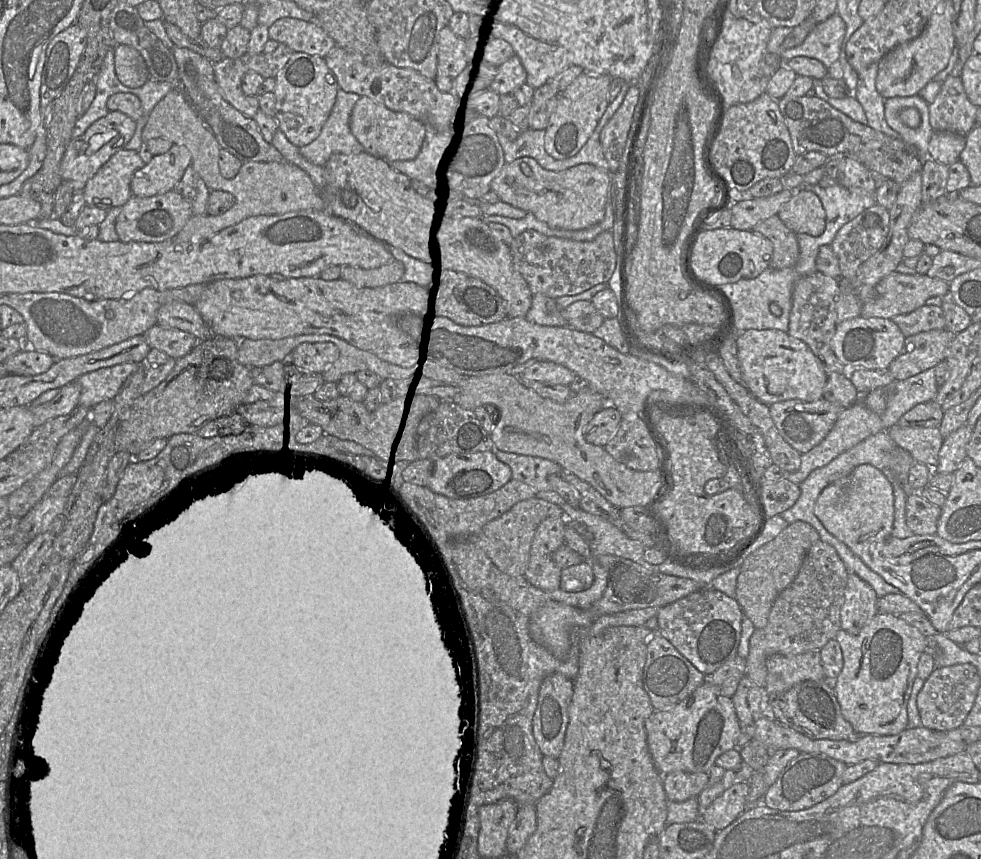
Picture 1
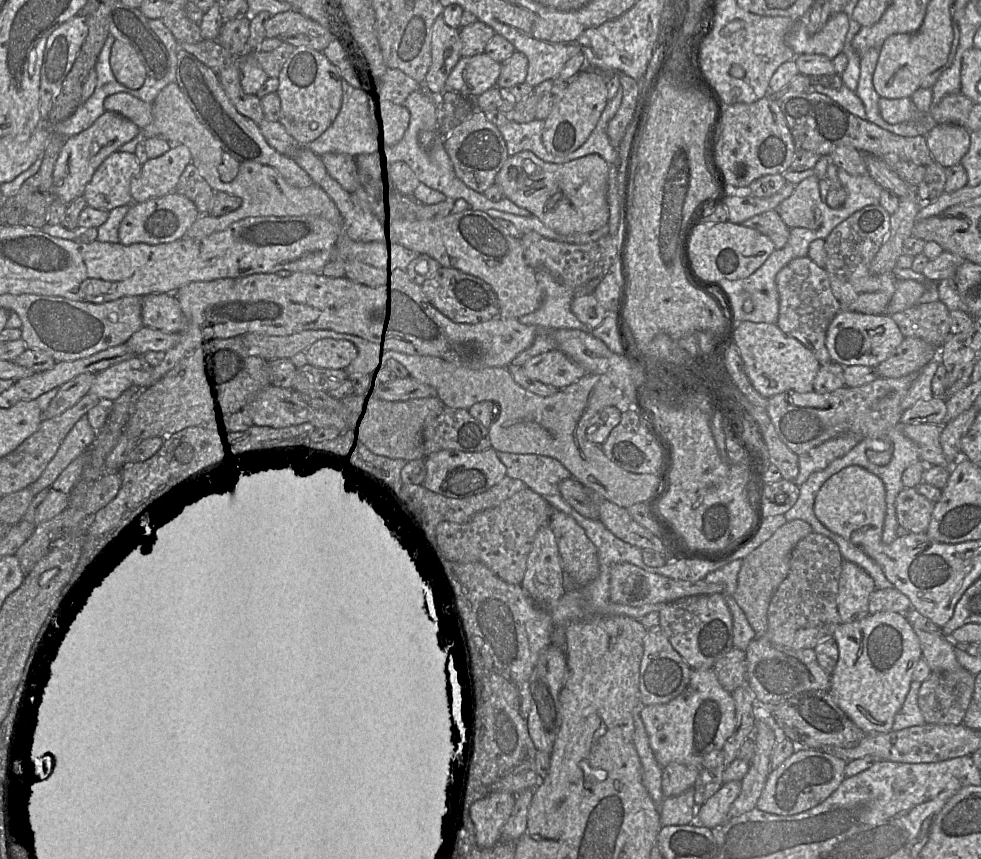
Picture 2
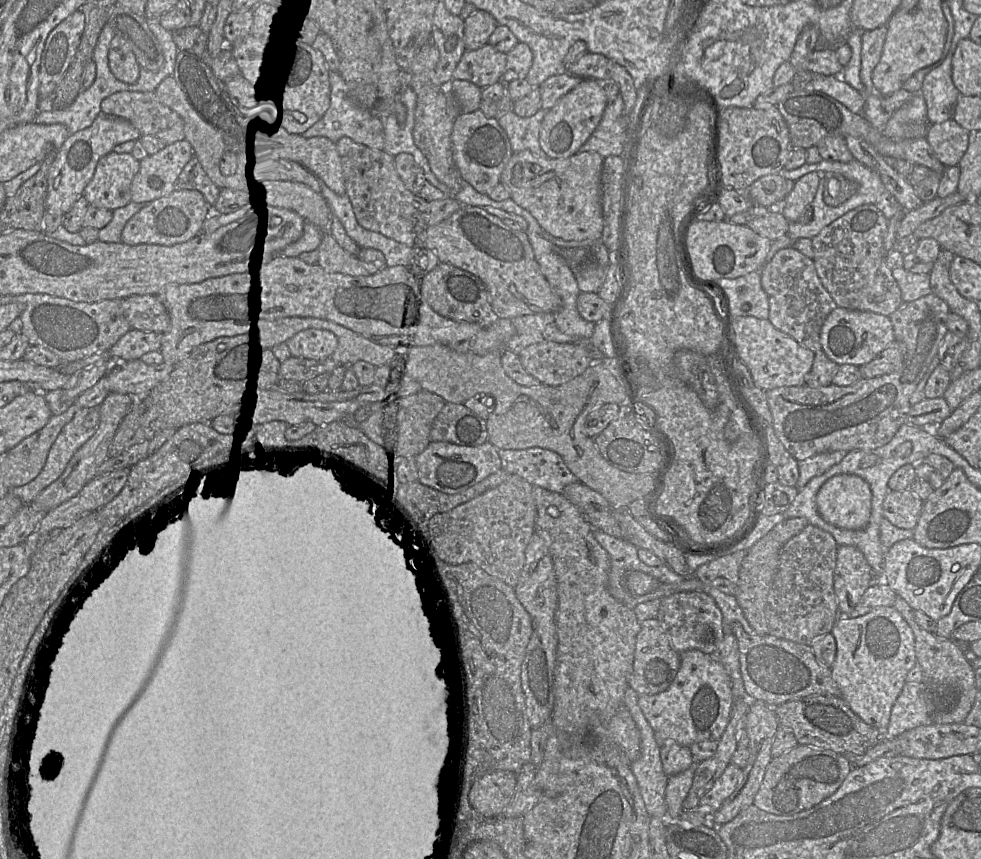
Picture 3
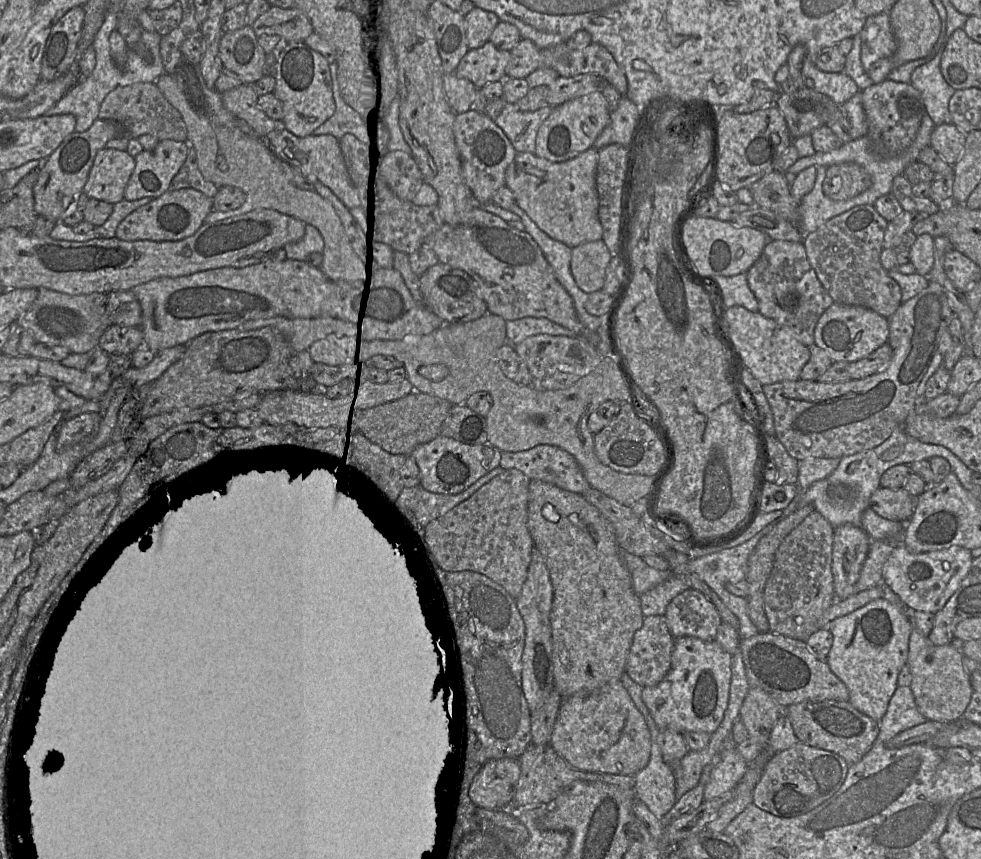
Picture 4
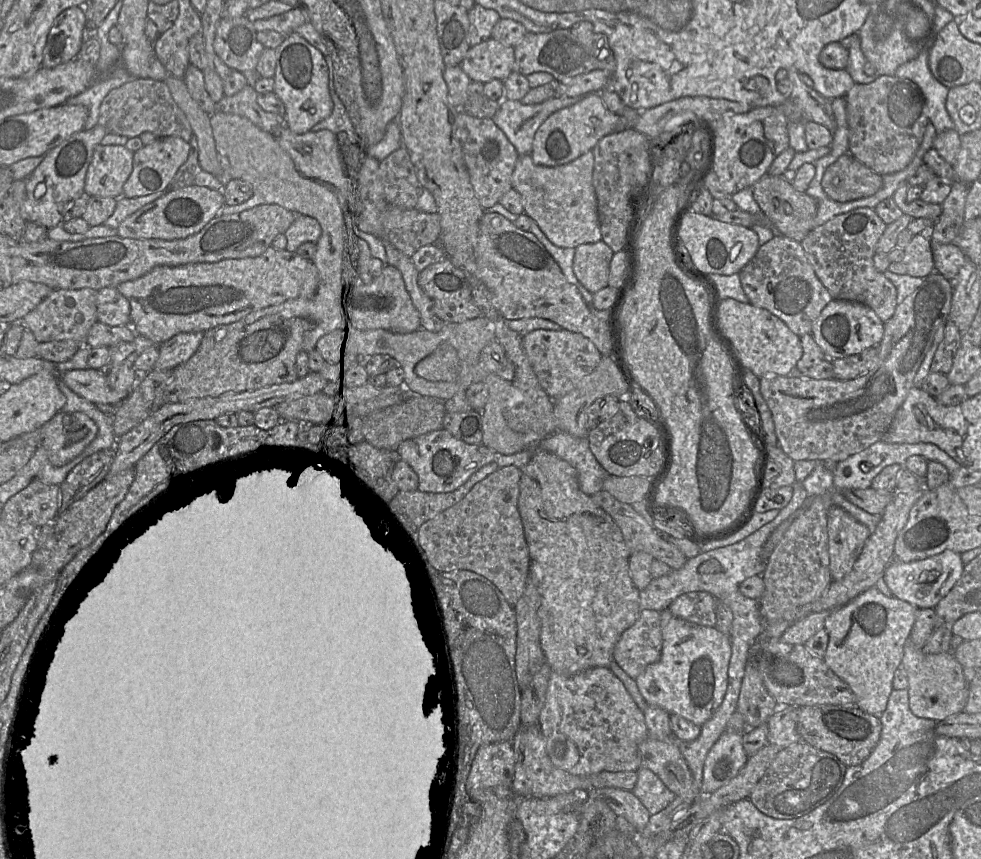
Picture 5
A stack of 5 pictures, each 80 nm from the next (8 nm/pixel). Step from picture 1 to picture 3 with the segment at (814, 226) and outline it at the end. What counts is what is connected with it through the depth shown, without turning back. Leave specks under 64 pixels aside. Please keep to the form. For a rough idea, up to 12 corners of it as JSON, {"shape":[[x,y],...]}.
{"shape":[[819,173],[795,181],[779,207],[789,222],[811,209]]}

